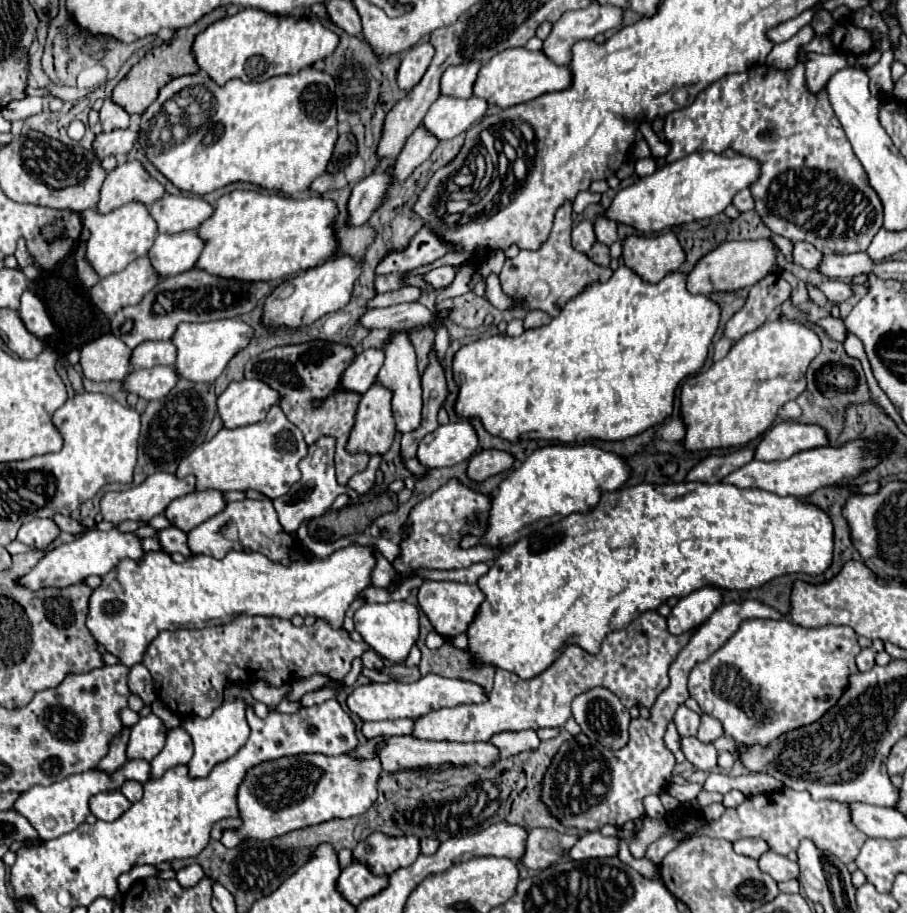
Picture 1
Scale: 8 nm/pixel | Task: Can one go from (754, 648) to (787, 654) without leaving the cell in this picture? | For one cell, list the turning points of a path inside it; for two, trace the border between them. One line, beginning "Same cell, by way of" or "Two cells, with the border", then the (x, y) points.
Same cell, by way of (771, 651)

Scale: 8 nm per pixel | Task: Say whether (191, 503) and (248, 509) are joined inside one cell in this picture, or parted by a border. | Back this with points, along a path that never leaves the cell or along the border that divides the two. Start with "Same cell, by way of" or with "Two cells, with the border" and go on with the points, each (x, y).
Two cells, with the border (188, 533), (190, 530), (197, 528), (202, 522), (206, 522), (212, 516), (223, 512), (227, 503)

